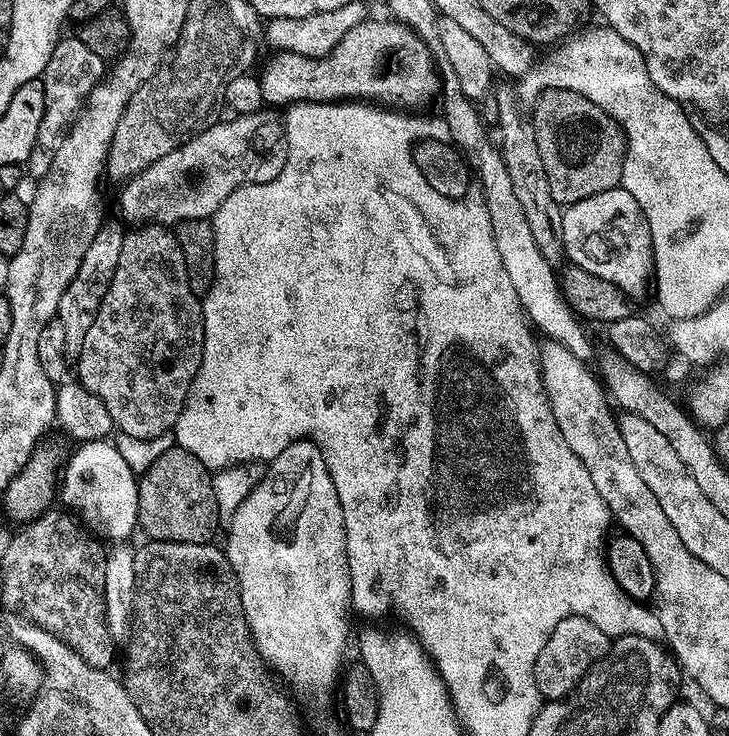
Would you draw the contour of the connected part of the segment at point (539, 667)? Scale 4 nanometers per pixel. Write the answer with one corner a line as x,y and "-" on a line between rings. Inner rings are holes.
581,616
562,618
562,622
554,626
550,638
546,638
546,646
542,646
542,654
538,654
534,662
534,682
541,697
549,701
568,695
576,683
608,653
609,647
610,637
598,630
594,622

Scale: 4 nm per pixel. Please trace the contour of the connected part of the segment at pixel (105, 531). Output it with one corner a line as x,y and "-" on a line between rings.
86,440
68,460
64,476
58,480
58,500
69,513
75,514
80,523
101,541
124,542
132,531
137,531
138,510
137,473
126,466
126,458
108,440

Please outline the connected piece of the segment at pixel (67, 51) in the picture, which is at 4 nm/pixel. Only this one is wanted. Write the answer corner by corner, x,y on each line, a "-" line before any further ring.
61,38
56,41
54,50
50,54
50,62
46,62
43,74
44,93
46,94
46,110
42,114
42,126
38,126
38,138
34,150
30,154
26,165
29,177
45,176
50,170
52,155
56,153
60,141
83,112
91,95
106,76
106,62
92,53
78,38

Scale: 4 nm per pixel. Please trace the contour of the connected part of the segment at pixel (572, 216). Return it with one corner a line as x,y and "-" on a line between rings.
623,186
602,190
602,194
594,194
594,198
582,198
582,202
569,204
563,209
564,217
560,233
564,243
564,255
575,267
586,270
598,278
606,278
606,282
614,282
618,290
622,290
629,298
640,296
649,291
652,271
652,243
650,242
650,226
638,206
634,202
634,194
630,194

